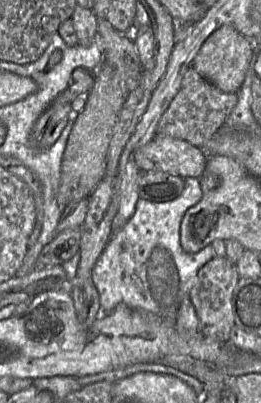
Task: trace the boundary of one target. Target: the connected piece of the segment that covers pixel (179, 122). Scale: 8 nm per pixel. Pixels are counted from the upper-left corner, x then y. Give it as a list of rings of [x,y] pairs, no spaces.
[[[190,66],[183,77],[178,94],[161,117],[157,133],[184,140],[202,148],[223,125],[237,102],[236,93],[220,90]]]

